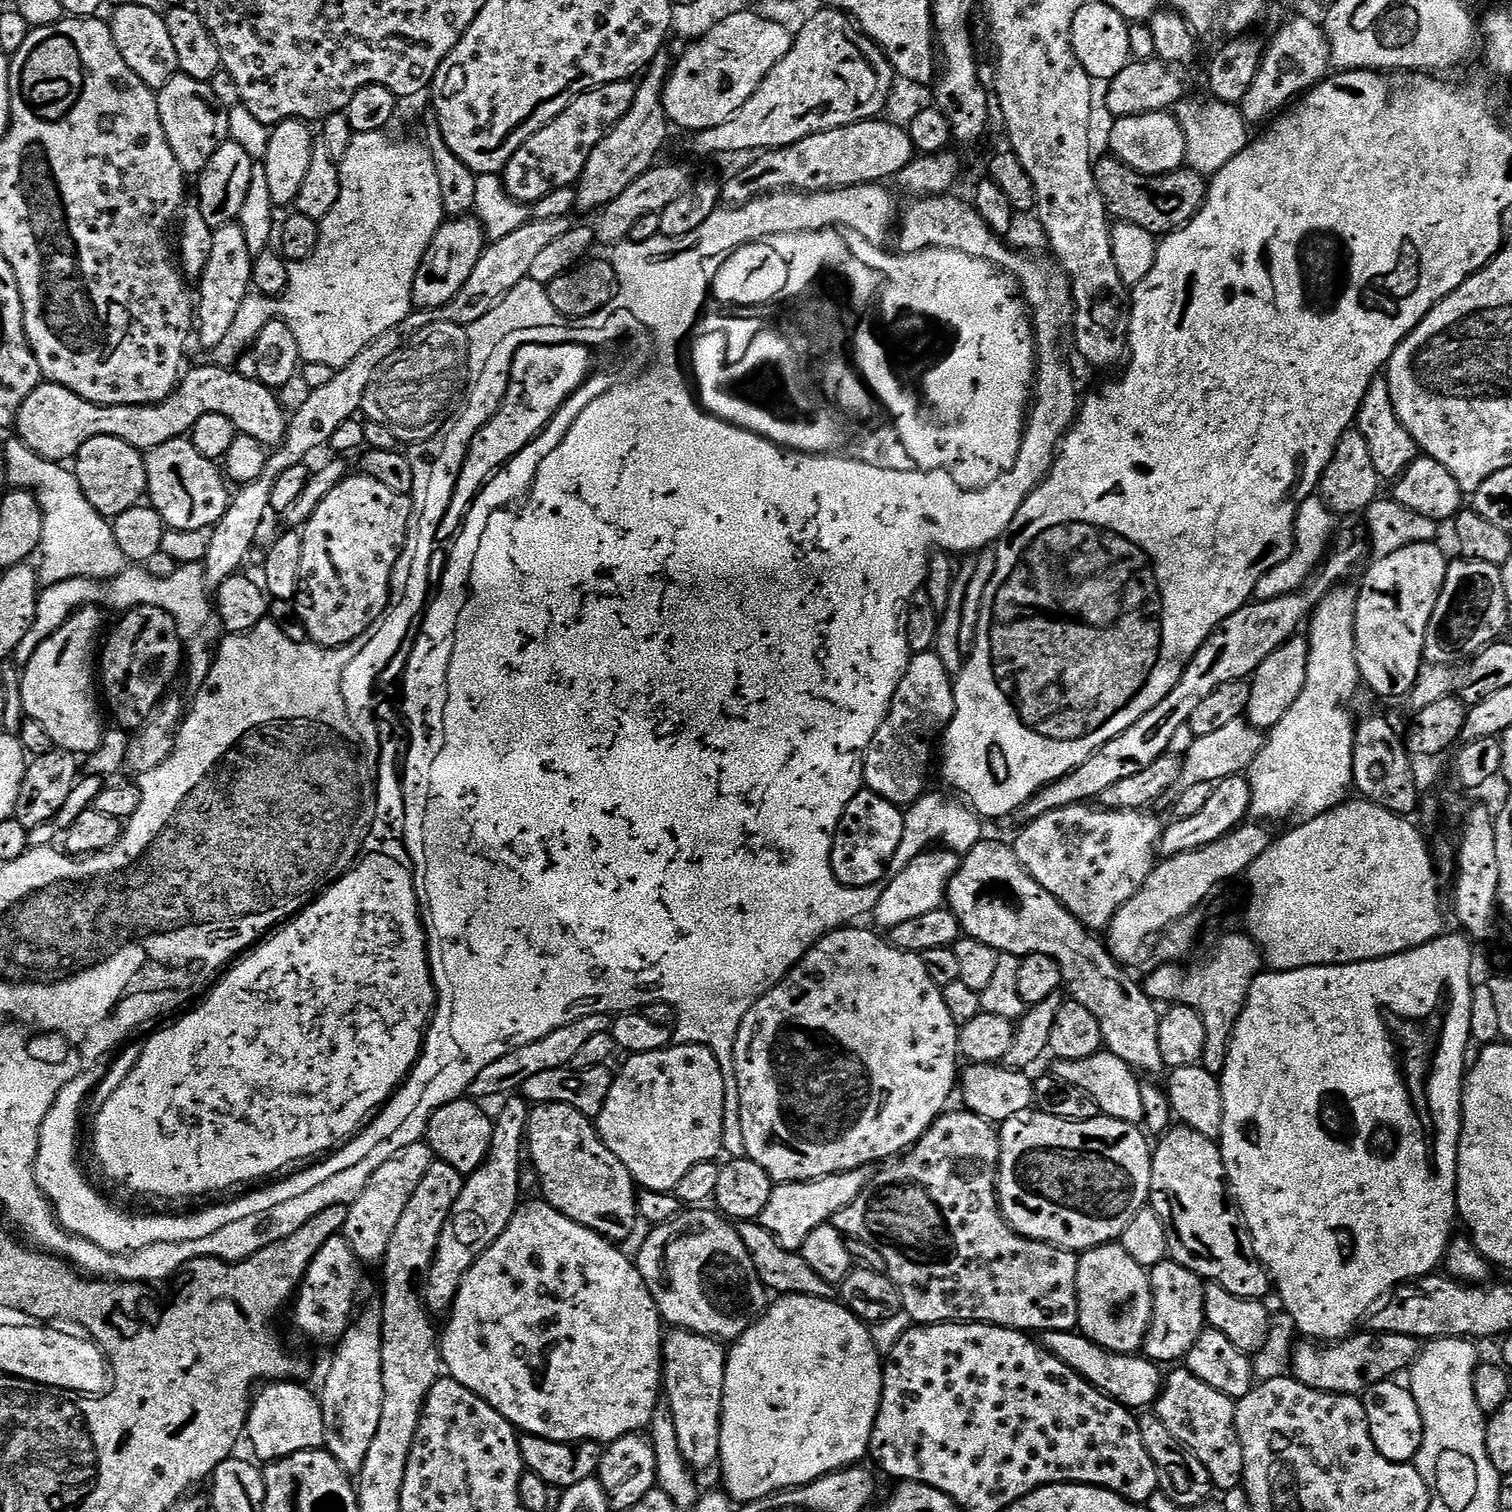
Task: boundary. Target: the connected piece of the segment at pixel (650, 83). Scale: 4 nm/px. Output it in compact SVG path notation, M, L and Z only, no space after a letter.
M661 54L653 58L646 71L639 77L634 94L634 106L626 110L624 117L590 150L590 158L586 161L586 170L582 170L580 179L575 185L576 207L582 213L599 213L634 178L646 174L657 163L660 151L668 140L668 128L670 121L664 109L664 81L667 80L670 71L670 60L667 55Z

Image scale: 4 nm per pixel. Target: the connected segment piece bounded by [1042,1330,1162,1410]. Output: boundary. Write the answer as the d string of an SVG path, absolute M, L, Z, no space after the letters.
M1079 1330L1043 1333L1042 1343L1048 1352L1054 1354L1062 1362L1066 1362L1066 1366L1070 1366L1070 1370L1074 1370L1079 1376L1086 1378L1086 1382L1093 1384L1099 1392L1104 1392L1118 1403L1125 1404L1127 1408L1144 1410L1155 1405L1157 1398L1160 1397L1161 1365L1156 1364L1143 1354L1111 1352L1098 1346L1089 1336L1085 1336Z

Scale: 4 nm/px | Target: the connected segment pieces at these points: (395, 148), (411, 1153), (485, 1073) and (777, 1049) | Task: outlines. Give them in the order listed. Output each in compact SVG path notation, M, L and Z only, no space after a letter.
M357 132L350 150L340 161L340 193L334 210L319 221L318 246L310 258L295 261L288 269L288 285L281 296L250 294L242 302L226 338L211 349L211 363L218 368L235 369L255 345L262 326L277 318L284 320L298 342L304 364L345 368L374 338L398 326L414 310L412 291L418 266L446 217L442 206L442 189L438 187L438 170L434 170L432 152L416 140L395 140L383 132Z
M424 1140L414 1142L398 1150L366 1182L362 1194L347 1205L344 1213L344 1227L342 1235L344 1241L350 1246L350 1250L356 1255L356 1259L365 1265L383 1261L386 1254L386 1246L390 1246L390 1234L394 1234L394 1226L402 1219L402 1210L406 1210L406 1202L410 1202L410 1194L418 1187L418 1182L430 1170L434 1157L432 1147Z
M607 1015L583 1016L550 1034L546 1034L546 1038L542 1038L538 1042L530 1042L523 1044L520 1048L510 1050L506 1054L502 1054L502 1058L490 1062L490 1066L482 1066L482 1070L470 1082L467 1095L477 1101L485 1102L484 1100L490 1099L491 1096L501 1095L500 1097L503 1097L505 1094L519 1089L526 1082L526 1078L534 1078L534 1074L542 1074L542 1070L558 1070L569 1067L574 1054L578 1054L578 1049L593 1034L602 1034L609 1031L609 1028L610 1020Z
M856 927L837 928L835 932L821 936L820 941L788 971L787 978L773 986L752 1007L750 1014L746 1014L738 1030L738 1038L732 1045L731 1063L738 1078L738 1098L742 1098L742 1134L746 1137L747 1159L758 1162L758 1166L762 1166L762 1170L766 1170L776 1184L817 1180L823 1176L872 1166L875 1160L888 1162L899 1157L949 1107L948 1099L952 1092L954 1096L958 1084L956 1060L960 1050L960 1029L954 1018L950 1018L950 1010L946 1010L946 1002L940 993L941 985L936 984L926 971L923 955L898 950L879 931L871 932L868 928Z

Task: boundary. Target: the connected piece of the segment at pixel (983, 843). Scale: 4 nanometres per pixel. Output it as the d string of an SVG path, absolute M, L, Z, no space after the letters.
M985 838L974 845L968 852L963 853L960 869L950 878L946 897L947 907L958 918L963 935L974 938L978 942L986 942L995 952L1014 954L1026 957L1031 952L1046 954L1058 962L1066 985L1067 995L1086 1006L1094 1018L1098 1018L1098 1026L1102 1026L1104 1048L1113 1052L1122 1062L1126 1062L1137 1073L1165 1071L1162 1062L1162 1050L1158 1050L1158 1026L1161 1013L1156 1012L1157 1005L1144 992L1143 987L1131 976L1131 971L1125 970L1108 951L1108 945L1099 935L1093 934L1089 928L1050 890L1042 890L1038 882L1034 882L1031 874L1021 866L1016 857L1016 849L1011 843L1003 844L1000 840Z

